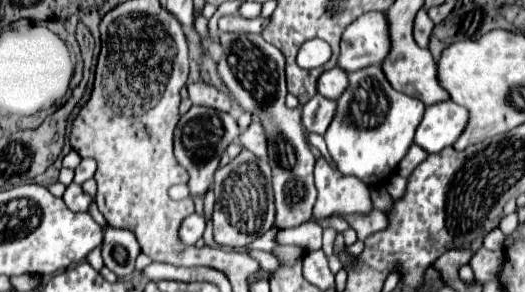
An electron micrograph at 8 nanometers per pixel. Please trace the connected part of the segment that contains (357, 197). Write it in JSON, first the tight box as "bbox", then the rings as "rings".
{"bbox":[313,157,373,219],"rings":[[[323,157],[315,165],[317,203],[313,215],[325,219],[331,213],[357,213],[367,215],[373,211],[369,189],[357,177],[343,177]]]}

